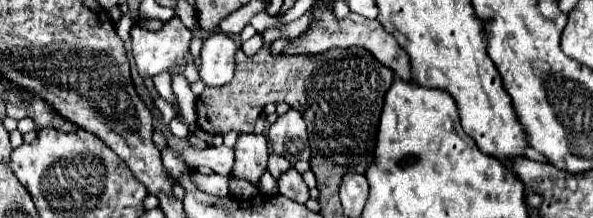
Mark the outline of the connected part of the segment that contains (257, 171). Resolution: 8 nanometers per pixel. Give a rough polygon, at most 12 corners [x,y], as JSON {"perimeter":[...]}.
{"perimeter":[[241,135],[231,175],[257,183],[267,169],[263,135]]}

